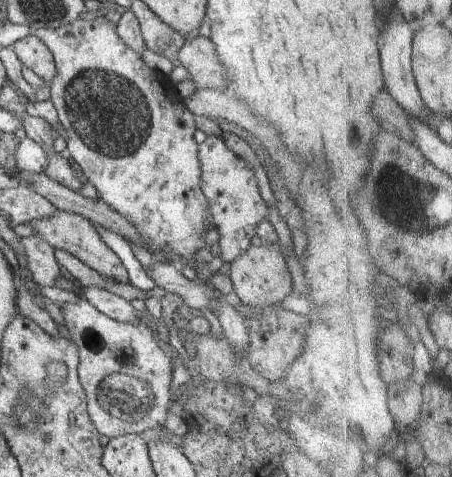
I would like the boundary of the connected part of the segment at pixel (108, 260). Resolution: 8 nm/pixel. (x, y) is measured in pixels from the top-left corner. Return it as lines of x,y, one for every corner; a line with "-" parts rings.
59,211
52,217
34,220
30,224
35,228
34,234
45,239
54,249
65,249
102,276
112,277
118,282
130,283
128,272
118,255
104,243
93,223
84,216

